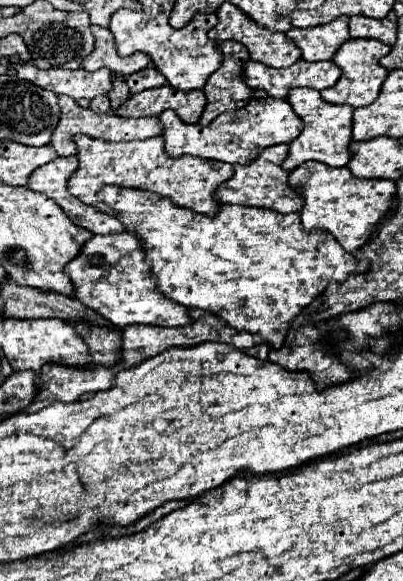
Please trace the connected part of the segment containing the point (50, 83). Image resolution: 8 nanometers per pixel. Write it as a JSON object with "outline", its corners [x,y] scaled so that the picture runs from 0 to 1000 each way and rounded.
{"outline":[[[47,112],[42,133],[77,139],[107,153],[122,153],[141,164],[171,164],[176,170],[236,170],[246,164],[266,164],[275,153],[275,122],[246,119],[221,126],[211,119],[117,119],[102,122],[82,112]]]}

